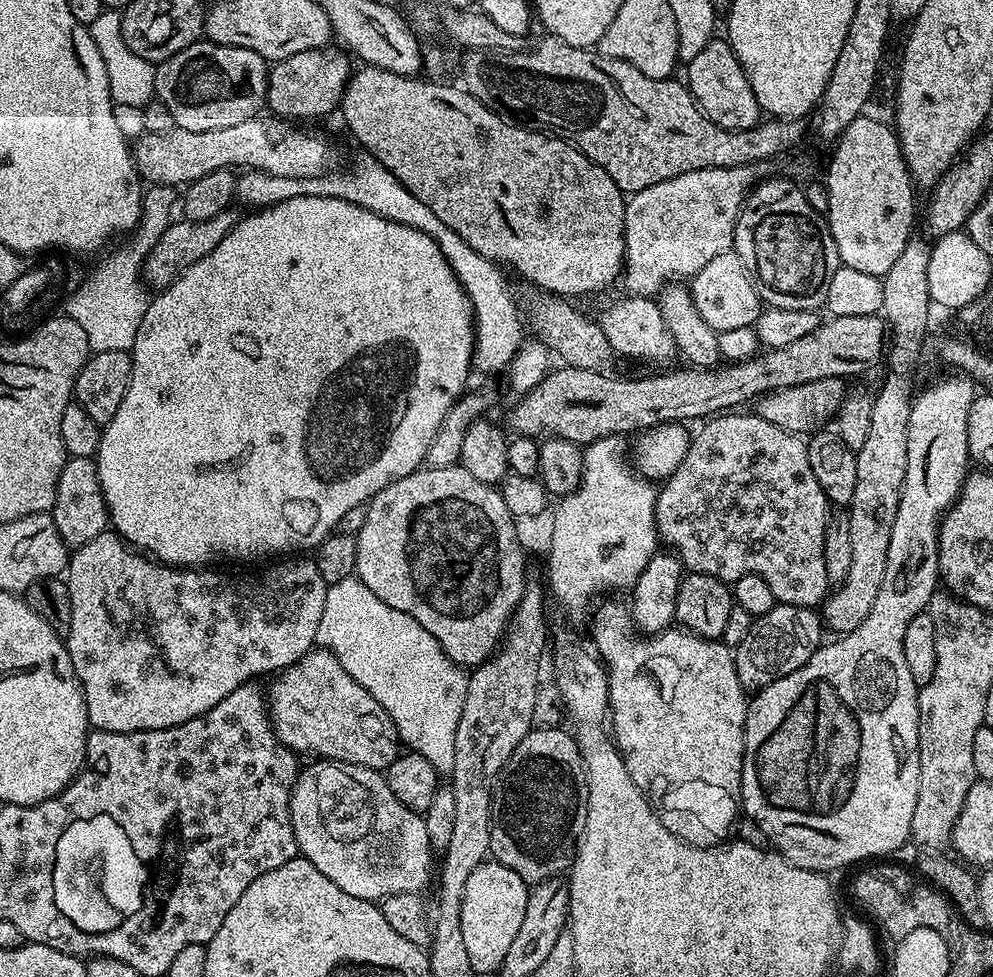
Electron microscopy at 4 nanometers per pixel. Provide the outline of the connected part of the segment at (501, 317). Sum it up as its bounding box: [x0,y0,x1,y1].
[236,150,525,374]

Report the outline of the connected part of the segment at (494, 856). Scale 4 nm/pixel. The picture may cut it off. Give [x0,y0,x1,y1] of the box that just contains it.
[491,727,587,886]

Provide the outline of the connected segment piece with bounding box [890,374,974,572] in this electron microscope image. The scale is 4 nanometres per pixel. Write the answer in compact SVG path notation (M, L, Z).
M950 374L915 397L910 410L906 478L900 491L898 514L890 538L910 538L912 572L940 572L940 521L960 497L960 489L970 475L966 414L974 395L968 376Z

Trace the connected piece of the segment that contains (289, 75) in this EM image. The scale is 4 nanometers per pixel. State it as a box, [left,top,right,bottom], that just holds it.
[266,47,354,122]

